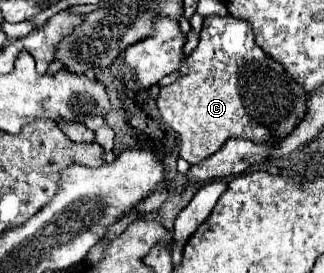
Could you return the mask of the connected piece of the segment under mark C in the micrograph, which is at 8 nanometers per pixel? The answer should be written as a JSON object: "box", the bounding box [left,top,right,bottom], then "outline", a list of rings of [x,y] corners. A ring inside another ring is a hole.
{"box":[158,17,306,165],"outline":[[[206,17],[198,47],[188,57],[188,73],[176,83],[166,85],[158,93],[158,109],[164,123],[180,135],[180,157],[190,165],[216,153],[228,139],[250,139],[252,143],[270,143],[284,139],[306,115],[306,89],[296,79],[254,43],[254,33],[248,21],[226,17]]]}

